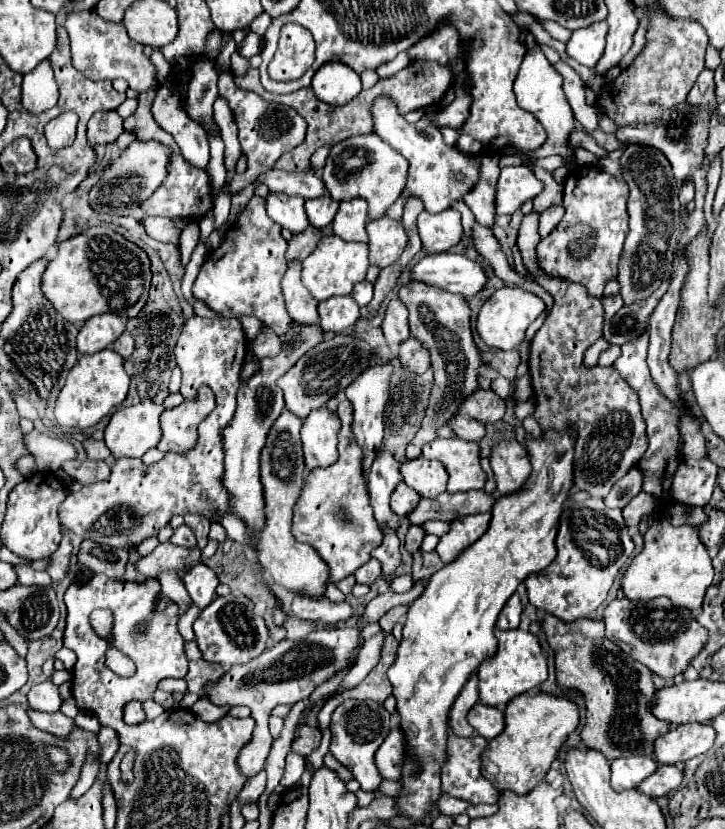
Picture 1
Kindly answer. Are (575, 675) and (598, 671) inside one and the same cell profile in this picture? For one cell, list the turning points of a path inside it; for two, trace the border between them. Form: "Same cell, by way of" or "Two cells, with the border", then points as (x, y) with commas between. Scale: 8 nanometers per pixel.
Same cell, by way of (586, 675)

